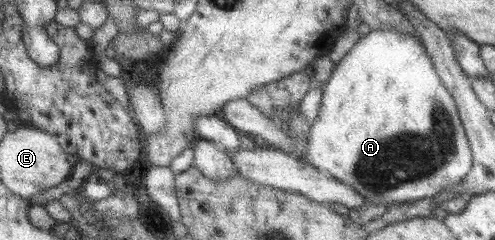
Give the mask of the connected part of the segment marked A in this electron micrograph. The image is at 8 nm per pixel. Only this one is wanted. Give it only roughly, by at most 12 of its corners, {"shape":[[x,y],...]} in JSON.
{"shape":[[371,30],[323,89],[304,162],[372,205],[471,171],[421,43]]}

